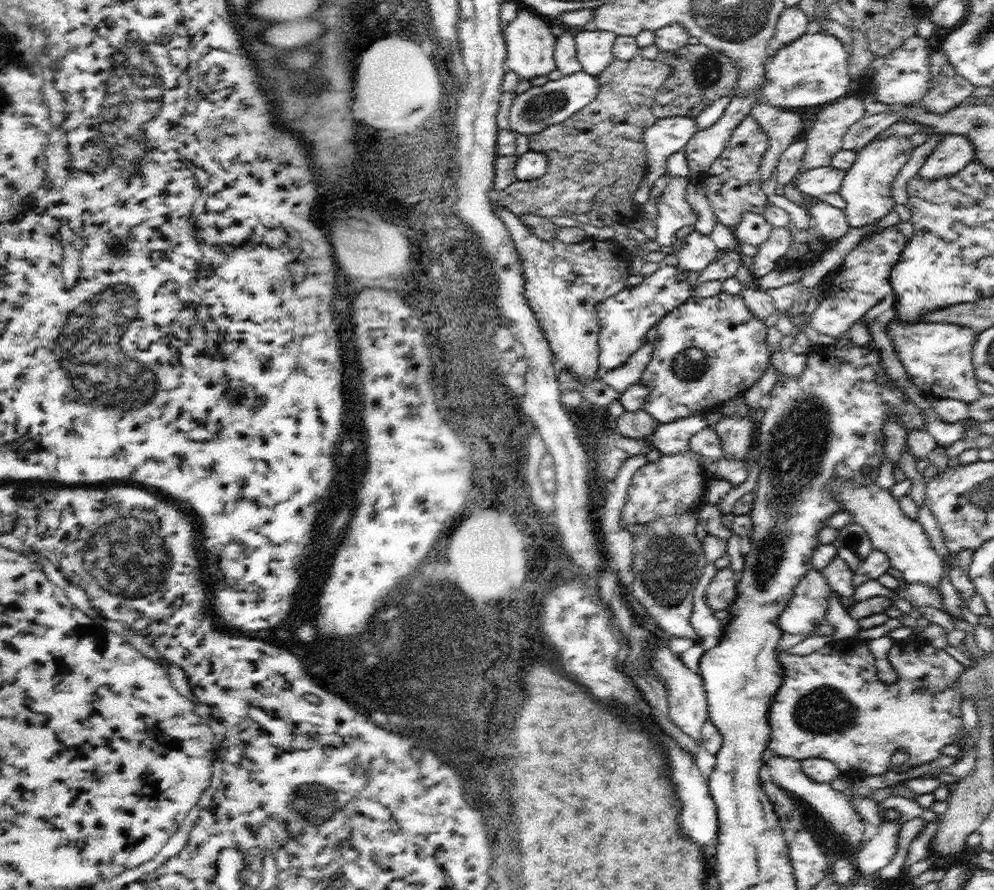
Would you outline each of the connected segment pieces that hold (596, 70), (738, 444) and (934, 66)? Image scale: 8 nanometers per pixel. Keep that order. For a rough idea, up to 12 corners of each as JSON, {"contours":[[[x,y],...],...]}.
{"contours":[[[575,34],[577,62],[589,76],[601,74],[613,56],[617,34]],[[723,416],[713,430],[725,458],[743,460],[759,416]],[[931,54],[933,88],[921,106],[945,114],[975,90],[949,66]]]}

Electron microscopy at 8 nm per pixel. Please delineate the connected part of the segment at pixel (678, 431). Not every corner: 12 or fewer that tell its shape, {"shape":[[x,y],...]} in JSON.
{"shape":[[705,414],[661,422],[653,446],[661,454],[689,450],[689,438],[707,428]]}

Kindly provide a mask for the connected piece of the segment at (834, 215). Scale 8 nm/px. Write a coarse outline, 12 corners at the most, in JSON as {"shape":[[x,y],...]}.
{"shape":[[807,196],[819,234],[841,238],[849,224],[843,210]]}

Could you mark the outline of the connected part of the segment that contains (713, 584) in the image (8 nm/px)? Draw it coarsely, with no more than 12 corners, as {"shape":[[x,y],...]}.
{"shape":[[729,568],[715,574],[705,590],[713,612],[727,610],[737,598]]}

